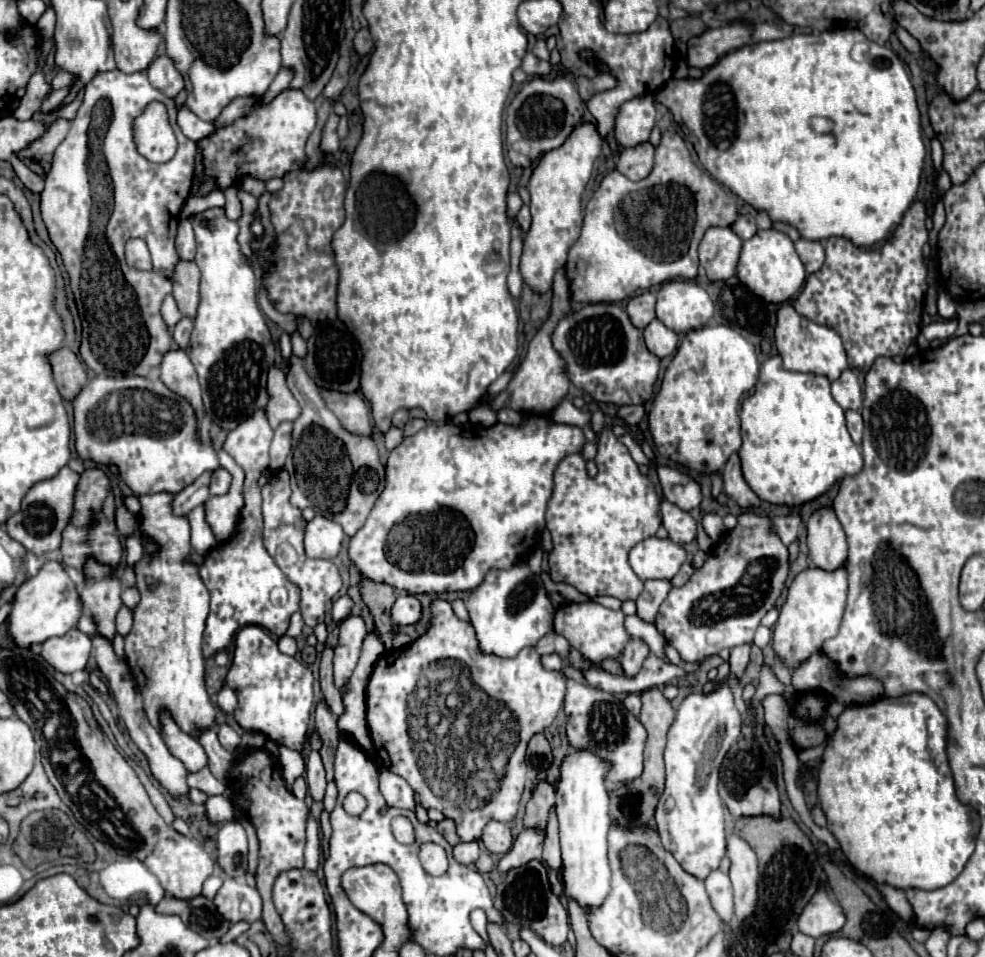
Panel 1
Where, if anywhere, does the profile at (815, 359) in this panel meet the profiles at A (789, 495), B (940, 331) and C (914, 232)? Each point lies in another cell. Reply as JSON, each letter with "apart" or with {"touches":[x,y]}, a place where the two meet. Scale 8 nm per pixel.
{"A":{"touches":[801,371]},"B":"apart","C":{"touches":[824,325]}}

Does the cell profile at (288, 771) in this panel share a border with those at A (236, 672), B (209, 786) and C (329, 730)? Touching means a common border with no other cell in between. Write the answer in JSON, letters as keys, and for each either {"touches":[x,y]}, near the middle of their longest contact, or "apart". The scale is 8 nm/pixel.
{"A":{"touches":[289,748]},"B":"apart","C":"apart"}

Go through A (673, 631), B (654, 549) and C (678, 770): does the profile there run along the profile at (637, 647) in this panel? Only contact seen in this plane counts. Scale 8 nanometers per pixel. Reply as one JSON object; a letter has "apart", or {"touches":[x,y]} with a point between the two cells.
{"A":"apart","B":"apart","C":"apart"}

